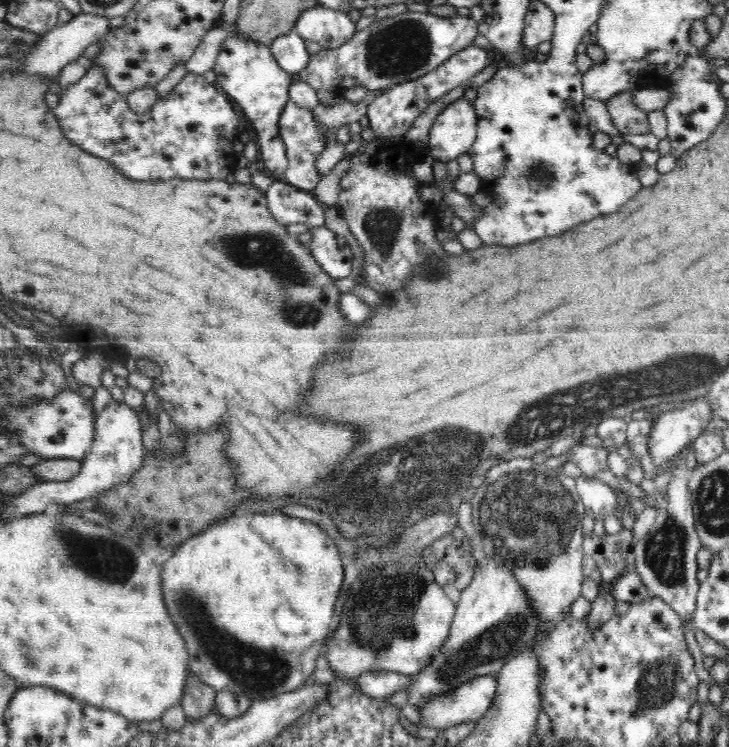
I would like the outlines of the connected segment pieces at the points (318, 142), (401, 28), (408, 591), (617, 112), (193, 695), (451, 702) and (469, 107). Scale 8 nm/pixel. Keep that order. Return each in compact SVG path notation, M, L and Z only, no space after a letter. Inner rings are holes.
M289 100L279 118L279 133L284 141L289 160L283 180L297 189L313 192L322 178L316 170L316 158L326 147L326 138L323 137L323 132L316 124L314 113Z
M408 10L396 16L378 17L346 44L312 55L311 62L299 72L298 78L314 90L342 94L348 88L360 85L377 95L432 72L450 56L472 45L478 34L478 24L471 16L442 17Z
M420 558L379 563L350 584L340 610L340 624L325 642L324 657L336 676L357 678L370 671L420 672L448 638L456 603L435 581Z
M632 90L604 100L604 104L610 113L614 126L623 135L650 132L647 112L640 110L640 107L634 104Z
M188 672L184 694L180 700L182 709L187 719L200 721L210 715L215 709L217 690L210 685L204 684L194 673Z
M495 675L476 677L455 692L431 699L421 713L422 726L442 731L467 721L478 721L492 707L498 681Z
M464 97L447 105L429 130L425 154L445 164L468 153L477 137L477 116L473 102Z

